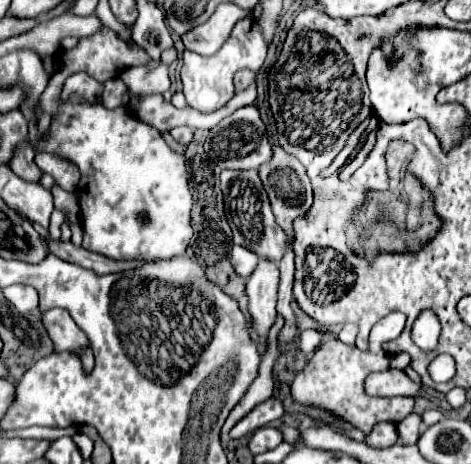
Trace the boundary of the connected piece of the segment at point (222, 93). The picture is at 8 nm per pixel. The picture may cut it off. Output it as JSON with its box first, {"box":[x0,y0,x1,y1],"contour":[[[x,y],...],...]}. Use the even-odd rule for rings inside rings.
{"box":[180,18,266,112],"contour":[[[246,18],[240,20],[226,44],[214,54],[214,56],[198,56],[197,53],[186,50],[182,54],[182,70],[180,70],[180,80],[182,80],[182,92],[186,96],[186,104],[194,110],[200,112],[214,112],[230,102],[234,96],[234,84],[232,78],[240,68],[250,68],[258,70],[266,58],[266,42],[260,32],[260,24],[256,18]]]}

